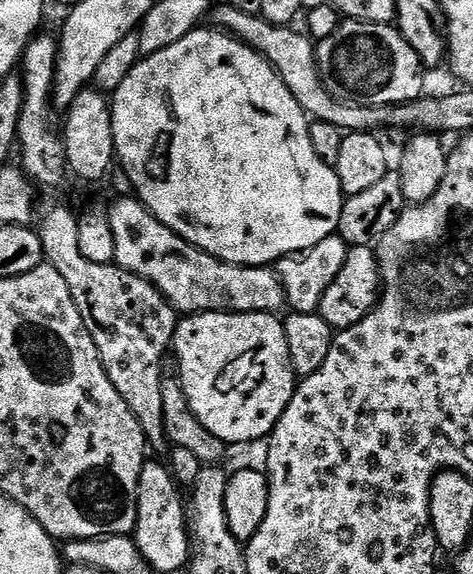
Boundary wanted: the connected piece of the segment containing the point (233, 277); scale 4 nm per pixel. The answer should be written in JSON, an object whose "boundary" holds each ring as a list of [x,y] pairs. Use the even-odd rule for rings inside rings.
{"boundary":[[[118,197],[108,210],[116,241],[114,263],[148,281],[179,313],[243,311],[273,315],[287,306],[277,274],[269,266],[241,267],[191,247],[151,213],[137,197]]]}

